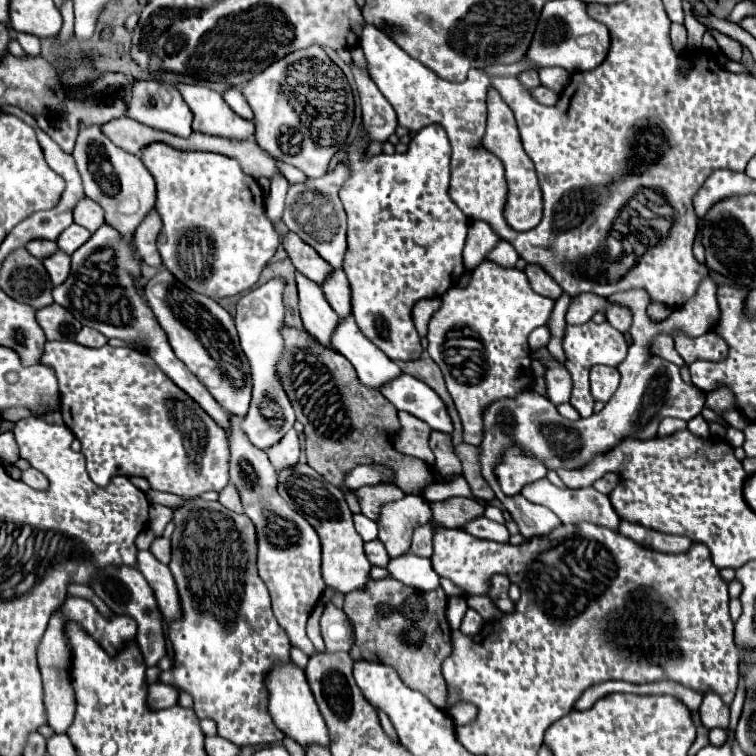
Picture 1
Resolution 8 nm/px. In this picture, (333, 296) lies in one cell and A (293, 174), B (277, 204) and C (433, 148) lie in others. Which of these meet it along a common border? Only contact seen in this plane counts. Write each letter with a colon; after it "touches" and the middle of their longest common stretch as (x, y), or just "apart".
A: apart
B: apart
C: touches (350, 290)

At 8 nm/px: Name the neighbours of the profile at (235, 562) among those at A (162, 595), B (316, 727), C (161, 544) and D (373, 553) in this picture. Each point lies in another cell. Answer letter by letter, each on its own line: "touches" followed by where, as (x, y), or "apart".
A: touches (179, 595)
B: touches (269, 698)
C: touches (171, 551)
D: apart

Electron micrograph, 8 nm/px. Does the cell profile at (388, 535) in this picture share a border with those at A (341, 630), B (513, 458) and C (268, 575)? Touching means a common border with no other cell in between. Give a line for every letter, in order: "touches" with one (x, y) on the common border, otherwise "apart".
A: apart
B: apart
C: apart

